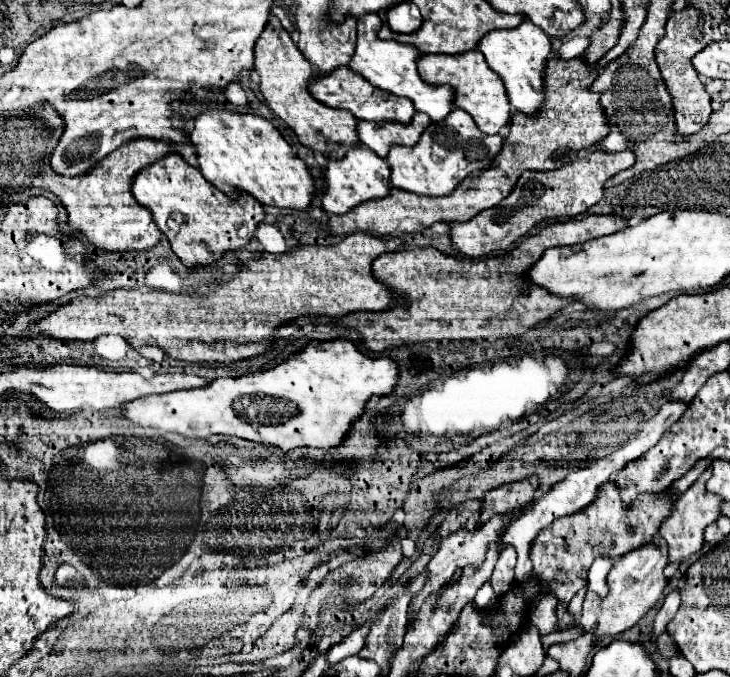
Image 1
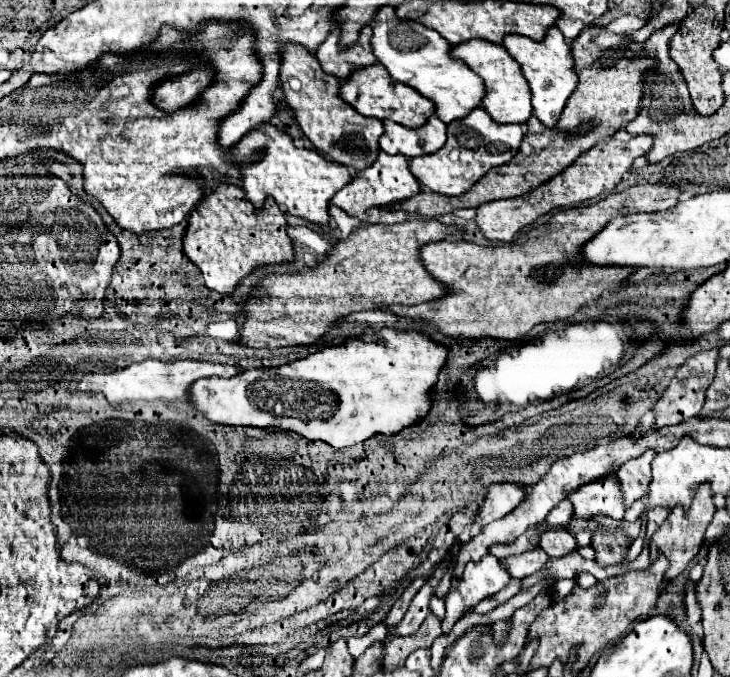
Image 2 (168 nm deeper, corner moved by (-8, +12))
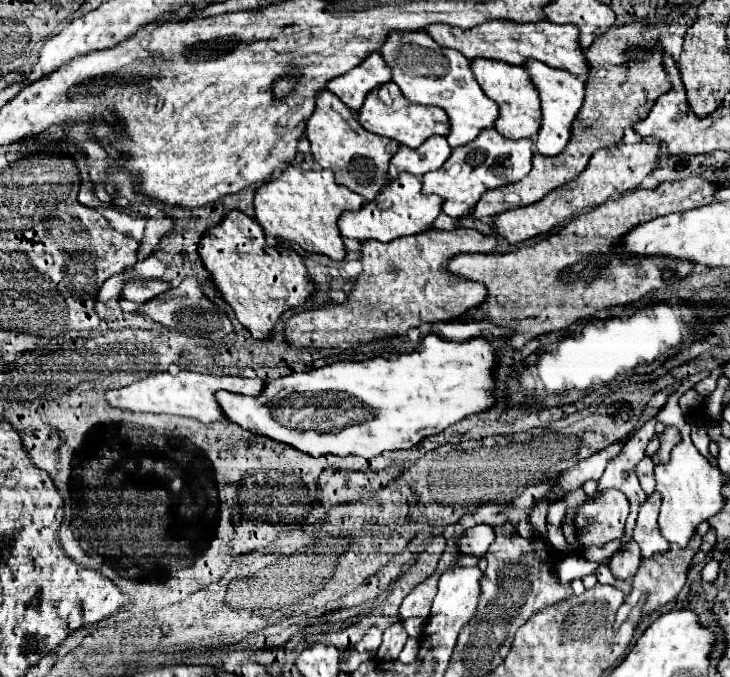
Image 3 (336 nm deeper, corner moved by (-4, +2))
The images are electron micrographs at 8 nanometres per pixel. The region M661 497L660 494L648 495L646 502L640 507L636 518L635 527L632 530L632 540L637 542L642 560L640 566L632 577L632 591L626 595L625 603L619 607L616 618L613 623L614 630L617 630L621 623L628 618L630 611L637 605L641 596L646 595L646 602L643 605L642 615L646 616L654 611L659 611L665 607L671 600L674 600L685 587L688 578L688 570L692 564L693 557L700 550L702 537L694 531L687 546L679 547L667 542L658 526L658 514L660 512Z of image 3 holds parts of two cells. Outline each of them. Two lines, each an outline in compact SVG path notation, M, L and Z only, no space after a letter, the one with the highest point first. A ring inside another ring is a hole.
M654 493L648 495L639 509L631 539L637 542L642 558L652 557L655 553L666 553L670 549L670 542L661 536L658 526L660 505L660 494Z
M694 531L687 546L679 547L671 544L669 551L666 553L655 553L652 554L652 557L642 558L636 574L632 577L632 591L626 595L625 603L617 611L613 623L614 630L617 630L621 623L628 618L630 611L637 605L642 595L647 597L642 609L643 616L663 609L671 600L674 600L681 593L681 589L685 587L689 567L693 565L693 557L700 550L701 544L702 537L697 531Z

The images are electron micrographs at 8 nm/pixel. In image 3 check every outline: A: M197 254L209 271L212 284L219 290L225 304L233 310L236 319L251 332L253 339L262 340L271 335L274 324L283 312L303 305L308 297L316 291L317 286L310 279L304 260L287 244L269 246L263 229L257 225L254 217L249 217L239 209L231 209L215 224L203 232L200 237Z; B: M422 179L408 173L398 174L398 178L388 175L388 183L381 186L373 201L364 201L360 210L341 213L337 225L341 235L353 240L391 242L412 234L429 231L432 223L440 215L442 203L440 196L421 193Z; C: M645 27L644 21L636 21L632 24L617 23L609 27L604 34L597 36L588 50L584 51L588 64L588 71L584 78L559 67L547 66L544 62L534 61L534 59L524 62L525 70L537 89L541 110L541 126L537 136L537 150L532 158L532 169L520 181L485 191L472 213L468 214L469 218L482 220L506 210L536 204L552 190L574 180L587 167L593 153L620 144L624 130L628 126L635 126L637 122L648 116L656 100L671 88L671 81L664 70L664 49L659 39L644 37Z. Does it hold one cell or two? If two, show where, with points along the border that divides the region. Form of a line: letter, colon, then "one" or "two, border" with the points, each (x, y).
A: one
B: one
C: two, border (584, 78), (582, 104), (572, 119), (567, 143), (559, 153), (552, 156), (536, 153)

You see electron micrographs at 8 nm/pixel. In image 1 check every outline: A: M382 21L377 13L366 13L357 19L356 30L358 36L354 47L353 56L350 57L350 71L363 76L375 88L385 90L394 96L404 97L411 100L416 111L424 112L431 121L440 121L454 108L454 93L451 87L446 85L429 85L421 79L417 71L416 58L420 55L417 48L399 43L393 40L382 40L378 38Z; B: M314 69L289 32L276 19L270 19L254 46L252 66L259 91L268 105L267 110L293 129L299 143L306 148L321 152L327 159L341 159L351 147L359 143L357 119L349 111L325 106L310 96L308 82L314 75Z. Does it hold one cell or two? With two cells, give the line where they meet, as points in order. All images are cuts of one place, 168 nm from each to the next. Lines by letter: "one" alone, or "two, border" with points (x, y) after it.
A: one
B: one

